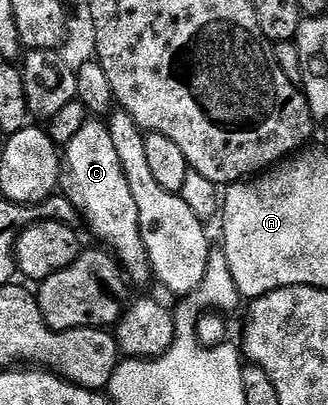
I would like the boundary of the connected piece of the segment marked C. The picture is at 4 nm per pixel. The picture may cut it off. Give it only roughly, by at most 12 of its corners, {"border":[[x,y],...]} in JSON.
{"border":[[108,126],[64,144],[59,191],[121,264],[150,282],[139,211]]}

